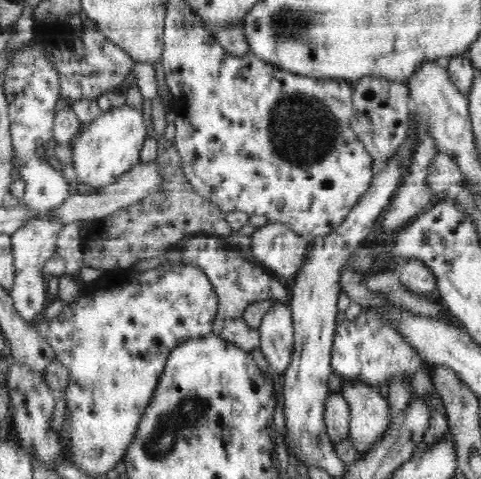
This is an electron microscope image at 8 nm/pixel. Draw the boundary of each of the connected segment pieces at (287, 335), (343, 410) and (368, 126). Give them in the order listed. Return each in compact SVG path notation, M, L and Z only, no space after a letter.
M276 303L263 316L257 331L259 347L270 368L283 374L291 362L294 348L294 329L291 308Z
M332 393L326 400L324 420L330 440L339 445L349 436L350 413L348 401L341 393Z
M380 77L361 78L353 86L354 116L350 118L353 134L372 158L373 173L378 174L390 158L398 154L410 132L409 87L405 82L391 82Z

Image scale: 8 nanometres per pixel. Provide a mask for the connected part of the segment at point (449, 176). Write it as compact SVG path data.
M442 152L436 154L436 158L430 162L428 173L430 174L427 177L427 185L433 194L445 192L448 190L446 184L454 184L454 182L460 182L464 178L454 157Z

